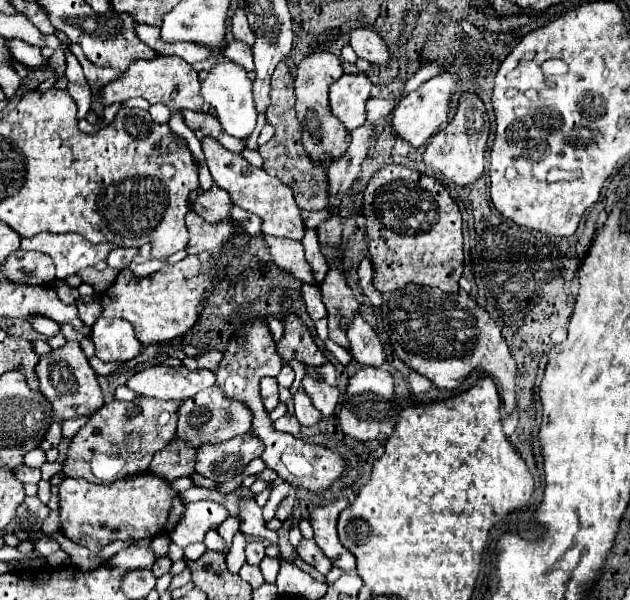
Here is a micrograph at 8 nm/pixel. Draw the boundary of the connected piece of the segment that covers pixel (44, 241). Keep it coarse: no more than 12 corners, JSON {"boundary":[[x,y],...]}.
{"boundary":[[78,234],[22,238],[22,250],[40,250],[64,280],[114,250]]}

